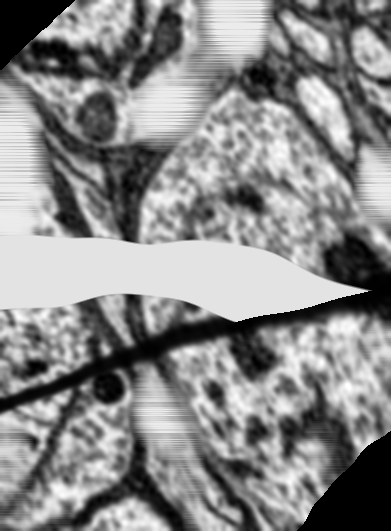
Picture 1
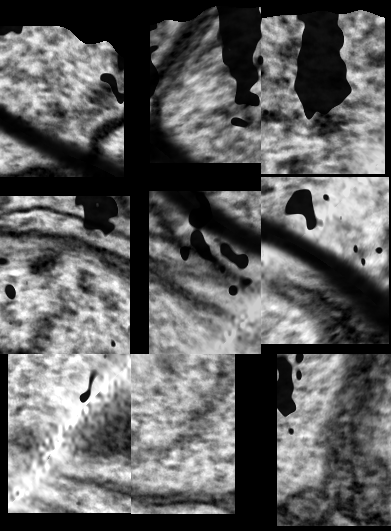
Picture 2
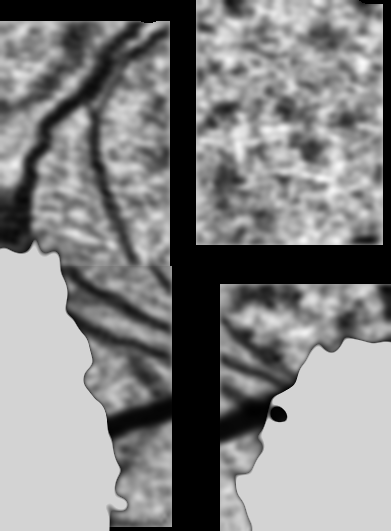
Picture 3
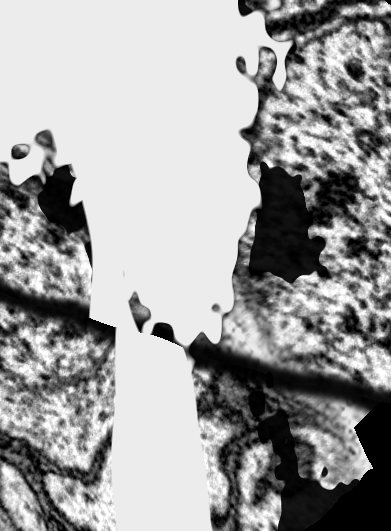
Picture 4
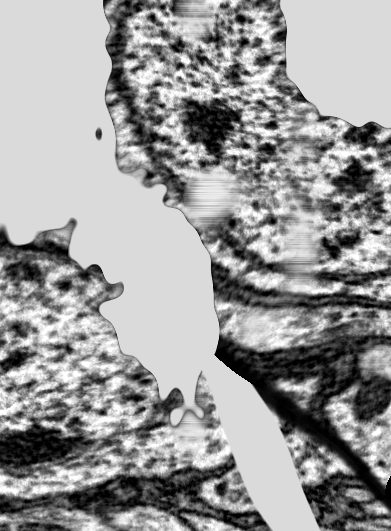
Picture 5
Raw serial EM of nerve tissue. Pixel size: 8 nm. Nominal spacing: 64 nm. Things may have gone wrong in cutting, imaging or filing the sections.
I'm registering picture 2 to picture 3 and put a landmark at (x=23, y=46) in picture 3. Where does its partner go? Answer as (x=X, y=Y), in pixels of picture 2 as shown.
(x=80, y=55)

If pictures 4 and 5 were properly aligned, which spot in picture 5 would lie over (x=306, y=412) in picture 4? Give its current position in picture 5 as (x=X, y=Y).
(x=344, y=339)

